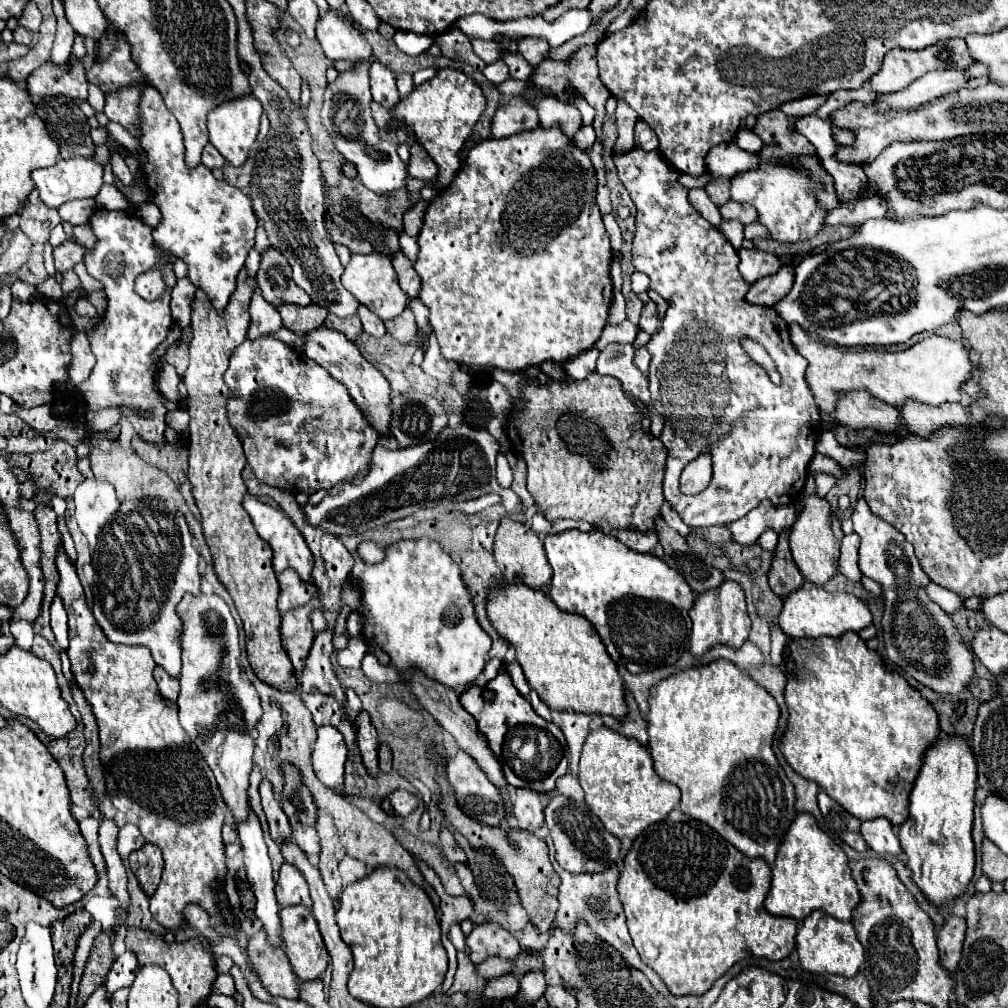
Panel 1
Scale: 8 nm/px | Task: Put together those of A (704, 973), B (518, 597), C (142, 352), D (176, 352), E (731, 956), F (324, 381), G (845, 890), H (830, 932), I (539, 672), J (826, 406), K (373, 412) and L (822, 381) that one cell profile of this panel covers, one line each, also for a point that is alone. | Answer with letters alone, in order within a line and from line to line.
A E
B I
C
D
F
G
H
J L
K

